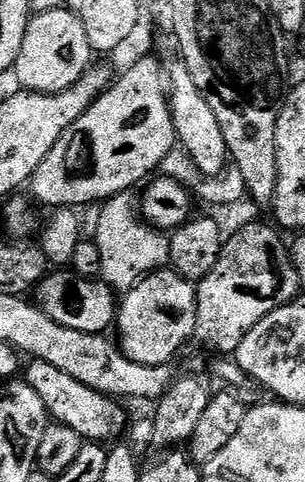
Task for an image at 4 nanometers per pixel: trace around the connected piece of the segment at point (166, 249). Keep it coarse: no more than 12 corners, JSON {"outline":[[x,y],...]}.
{"outline":[[133,194],[104,201],[93,237],[102,281],[129,291],[169,264],[168,237]]}

